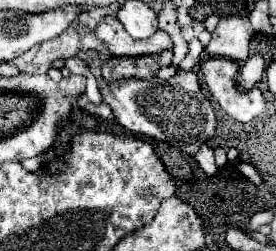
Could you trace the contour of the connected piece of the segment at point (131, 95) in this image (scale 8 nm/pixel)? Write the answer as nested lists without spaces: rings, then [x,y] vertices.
[[[178,71],[176,77],[168,81],[162,79],[124,79],[112,85],[102,83],[100,93],[104,103],[108,103],[122,127],[136,135],[148,135],[158,141],[164,141],[188,155],[196,155],[196,151],[208,143],[216,129],[216,111],[210,99],[202,93],[198,83],[198,75],[194,71]]]

